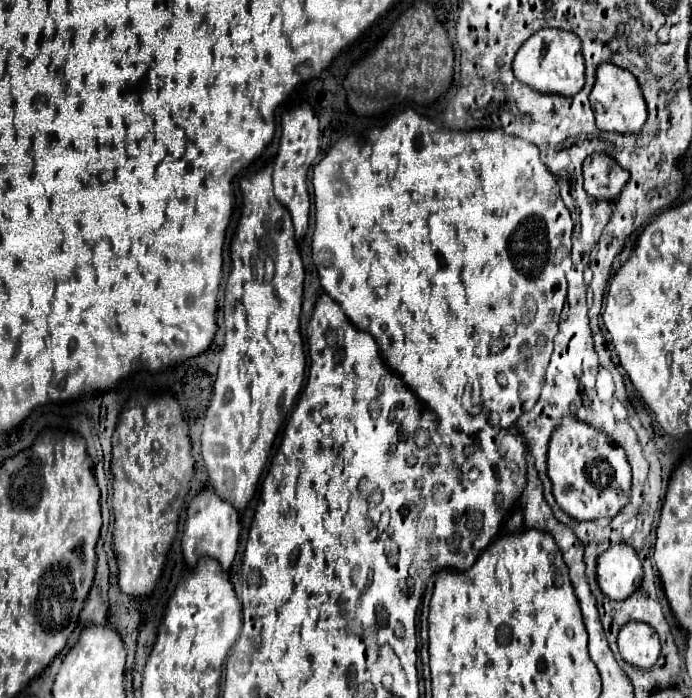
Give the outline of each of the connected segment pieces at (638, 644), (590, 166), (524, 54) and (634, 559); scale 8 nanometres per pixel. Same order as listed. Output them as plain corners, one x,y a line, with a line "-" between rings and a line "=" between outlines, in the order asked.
626,622
618,634
618,650
628,664
648,670
660,656
658,634
644,622
=
590,154
584,164
584,190
594,198
616,200
620,190
630,178
630,172
624,170
608,154
=
554,28
538,30
518,50
514,58
514,76
522,84
538,92
560,94
560,96
576,94
584,86
584,58
580,38
568,30
554,30
=
616,544
600,554
596,564
600,590
612,598
622,600
636,592
642,582
642,564
636,550
628,544

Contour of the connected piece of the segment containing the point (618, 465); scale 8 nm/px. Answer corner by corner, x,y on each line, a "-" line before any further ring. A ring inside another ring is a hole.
564,416
556,432
552,432
548,476
556,502
576,520
610,520
630,500
632,472
624,450
604,432
580,422
576,416

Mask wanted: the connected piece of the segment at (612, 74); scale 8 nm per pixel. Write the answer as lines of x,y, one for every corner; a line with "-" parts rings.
604,62
596,68
596,82
590,92
590,104
594,104
596,124
606,132
640,132
646,122
646,102
642,98
638,80
624,68

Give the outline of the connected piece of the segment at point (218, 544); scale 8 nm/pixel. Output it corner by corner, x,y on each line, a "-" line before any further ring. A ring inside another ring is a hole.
212,488
202,490
188,506
186,512
186,522
184,522
184,532
182,532
182,552
186,566
192,570
196,562
204,556
218,560
224,572
230,570
236,552
238,552
238,538
240,538
240,522
238,522
238,512
234,506
224,502
214,494

